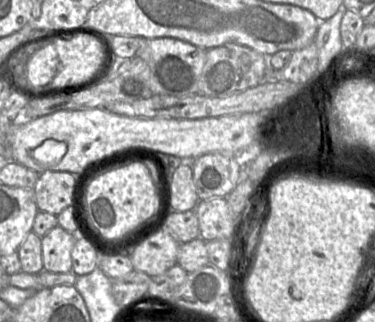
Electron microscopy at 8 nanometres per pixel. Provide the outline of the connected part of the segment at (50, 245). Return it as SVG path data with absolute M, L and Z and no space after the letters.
M58 225L42 236L41 248L44 271L71 272L71 251L75 241L76 235L74 233L69 233Z

